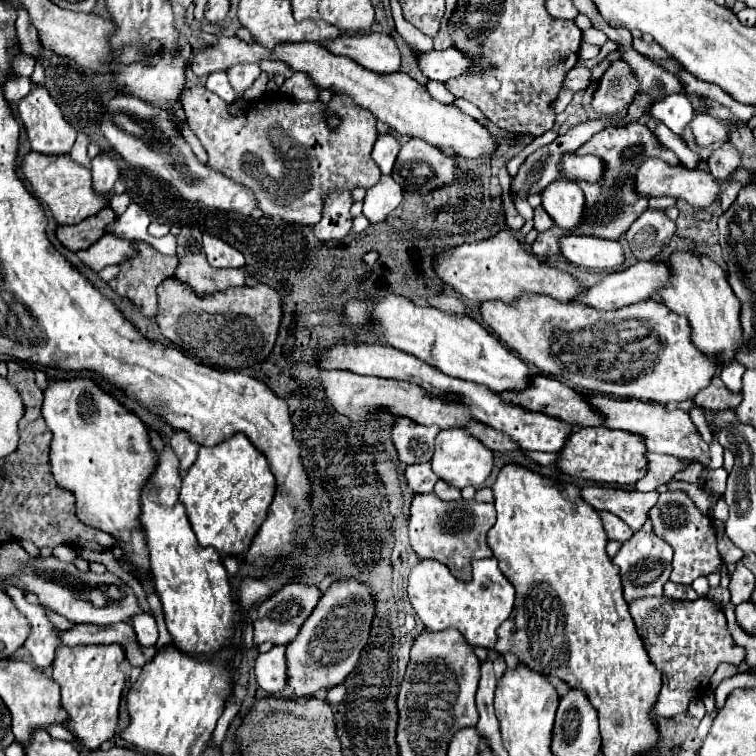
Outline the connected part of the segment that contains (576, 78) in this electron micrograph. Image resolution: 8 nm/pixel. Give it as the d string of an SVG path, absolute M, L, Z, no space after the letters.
M586 67L570 69L570 71L566 73L566 77L564 77L562 89L568 89L568 91L580 91L580 89L586 89L588 77L590 77L590 69L586 69Z

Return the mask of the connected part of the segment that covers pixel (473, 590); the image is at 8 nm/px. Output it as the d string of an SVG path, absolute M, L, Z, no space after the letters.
M494 557L474 561L470 581L456 579L440 561L422 559L410 573L408 597L426 629L458 629L472 647L492 649L496 643L496 629L512 613L514 585L498 569Z

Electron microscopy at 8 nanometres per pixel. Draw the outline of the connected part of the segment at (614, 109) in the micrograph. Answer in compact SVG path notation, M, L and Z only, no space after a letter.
M622 59L612 61L606 73L598 79L598 87L592 97L592 109L598 115L616 115L626 105L632 103L634 95L640 89L640 81Z

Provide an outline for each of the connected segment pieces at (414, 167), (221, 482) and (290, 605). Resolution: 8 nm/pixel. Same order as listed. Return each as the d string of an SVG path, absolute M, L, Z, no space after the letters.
M410 139L406 145L402 145L402 149L398 153L392 179L408 193L428 195L434 189L456 183L456 163L452 161L450 155L442 153L438 147L422 143L422 139Z
M236 433L214 447L200 447L196 463L182 477L180 501L202 547L214 547L222 555L236 555L250 547L274 495L276 479L268 467L268 459L244 433Z
M290 583L290 585L282 587L276 595L272 595L268 601L264 601L260 605L260 609L256 611L254 643L256 645L264 643L264 641L270 641L274 645L288 645L288 643L292 643L294 637L298 635L302 623L314 611L320 595L322 595L320 589L316 585L308 585L308 583Z

